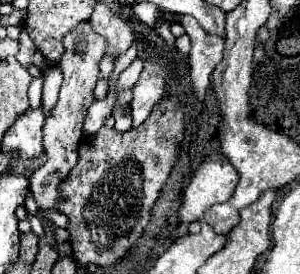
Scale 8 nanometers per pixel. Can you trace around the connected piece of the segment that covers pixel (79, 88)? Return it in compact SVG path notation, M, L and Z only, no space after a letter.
M84 21L76 29L72 29L64 37L64 55L60 59L60 69L64 73L64 85L60 89L60 99L56 107L52 109L52 115L48 117L44 125L44 149L46 149L46 163L32 173L32 195L40 209L50 211L58 209L58 203L62 199L60 195L60 181L66 179L68 171L76 167L78 163L78 143L82 139L82 125L84 117L88 113L88 107L94 103L94 87L98 83L100 73L100 59L104 57L104 39L92 31L92 23Z

